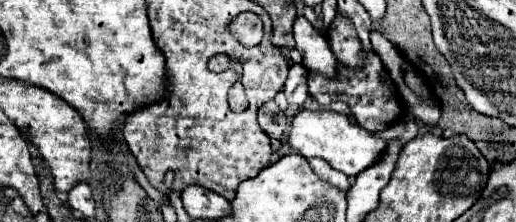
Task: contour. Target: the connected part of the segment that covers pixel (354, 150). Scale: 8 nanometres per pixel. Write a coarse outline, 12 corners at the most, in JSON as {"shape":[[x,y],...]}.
{"shape":[[301,110],[289,146],[357,176],[385,140],[345,114]]}

